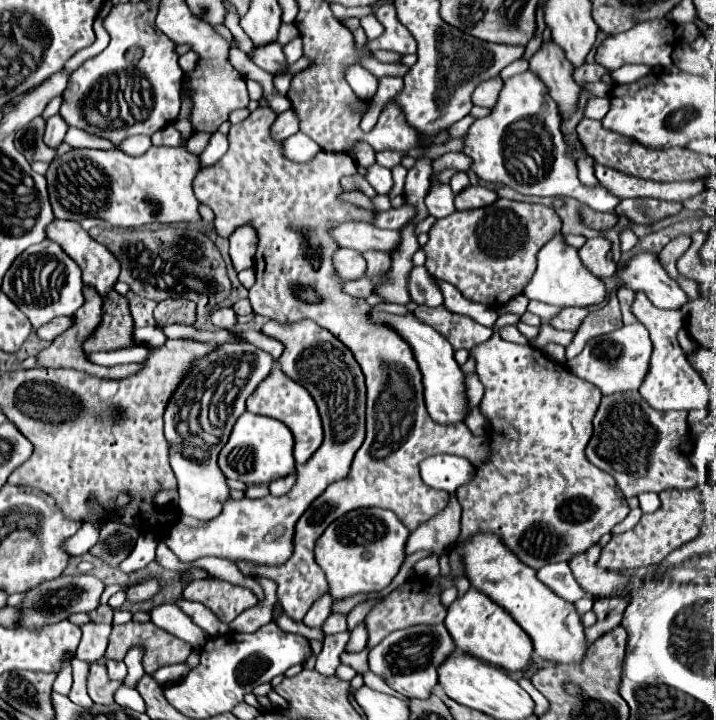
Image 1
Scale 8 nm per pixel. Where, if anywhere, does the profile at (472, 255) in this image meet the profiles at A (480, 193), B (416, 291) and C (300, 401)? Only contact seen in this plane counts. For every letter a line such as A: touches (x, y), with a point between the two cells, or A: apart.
A: touches (476, 208)
B: touches (430, 272)
C: apart

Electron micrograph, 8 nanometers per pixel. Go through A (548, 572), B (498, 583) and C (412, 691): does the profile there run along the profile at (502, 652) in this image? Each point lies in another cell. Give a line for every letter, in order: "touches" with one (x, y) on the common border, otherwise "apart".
A: apart
B: touches (510, 616)
C: touches (450, 635)

